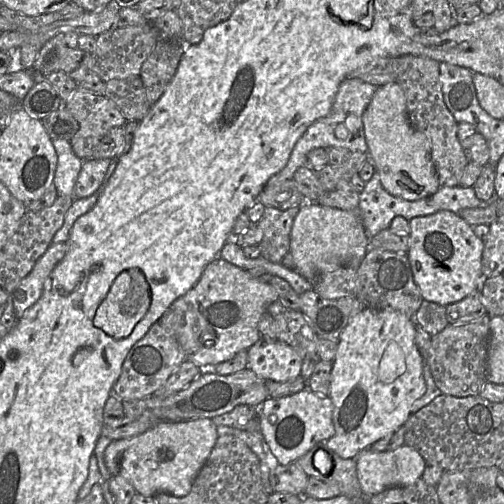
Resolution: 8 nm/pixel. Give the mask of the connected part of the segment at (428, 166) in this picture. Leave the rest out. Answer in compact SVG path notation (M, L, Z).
M391 82L377 88L363 113L363 125L369 158L387 192L409 201L437 192L440 184L431 157L430 142L425 134L409 123L405 93L398 83Z

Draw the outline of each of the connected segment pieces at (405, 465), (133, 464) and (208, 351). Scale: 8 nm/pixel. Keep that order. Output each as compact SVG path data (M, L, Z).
M403 444L391 451L363 450L356 457L357 476L365 496L378 494L388 488L409 486L422 478L426 461L414 448Z
M211 418L161 421L140 435L113 440L105 450L104 460L112 476L123 477L141 495L154 498L157 493L164 492L176 497L184 497L191 491L193 482L209 458L218 437L217 426Z
M217 256L204 268L197 283L170 306L172 327L186 359L206 369L230 360L239 351L248 350L262 337L258 329L260 319L268 306L278 298L272 285Z

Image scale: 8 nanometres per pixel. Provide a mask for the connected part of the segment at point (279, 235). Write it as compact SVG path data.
M298 206L286 210L265 207L261 220L256 224L263 232L258 245L262 258L273 263L282 262L290 251L291 230L299 210Z

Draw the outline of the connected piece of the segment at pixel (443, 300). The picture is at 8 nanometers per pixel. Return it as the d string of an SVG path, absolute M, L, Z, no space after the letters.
M449 210L418 216L409 220L408 258L414 281L424 300L447 306L479 289L483 280L484 242L459 214Z

